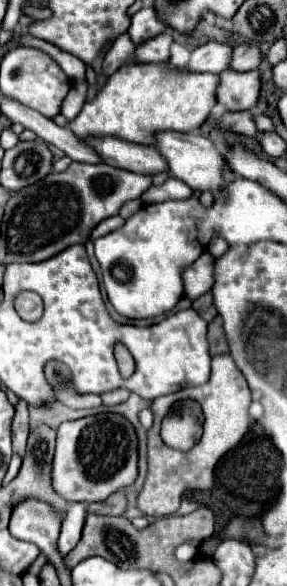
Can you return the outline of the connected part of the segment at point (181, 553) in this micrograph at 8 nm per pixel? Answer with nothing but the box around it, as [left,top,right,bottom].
[175,543,197,562]

